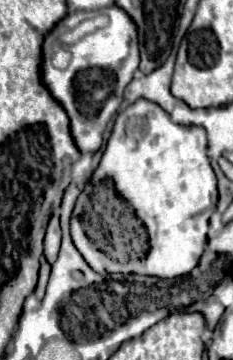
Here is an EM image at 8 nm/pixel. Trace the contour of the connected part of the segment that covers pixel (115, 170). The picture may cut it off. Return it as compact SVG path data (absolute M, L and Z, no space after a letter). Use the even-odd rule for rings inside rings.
M139 98L129 108L125 108L113 126L113 134L105 146L105 152L101 156L101 162L92 175L91 183L98 184L105 180L111 180L117 186L117 192L121 198L129 200L131 208L137 212L137 216L143 220L145 228L149 230L149 254L141 262L119 263L108 254L94 247L89 237L83 230L83 221L80 214L71 216L71 238L75 248L81 252L85 262L102 275L113 273L145 274L145 276L157 276L157 278L177 278L189 274L207 244L207 226L209 218L217 206L217 178L211 168L211 162L207 158L207 138L205 130L201 126L181 126L171 122L169 114L161 110L155 102L149 102L145 98Z

